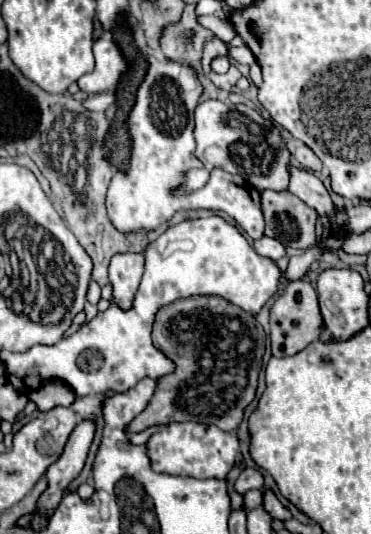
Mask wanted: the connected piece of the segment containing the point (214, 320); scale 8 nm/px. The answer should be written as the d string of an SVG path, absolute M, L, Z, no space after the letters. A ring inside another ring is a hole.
M196 295L176 299L156 313L152 341L176 369L156 381L152 399L146 409L132 419L126 431L140 433L148 427L174 421L198 421L216 425L222 431L236 429L242 421L244 407L256 395L266 341L262 325L250 313L222 297Z

